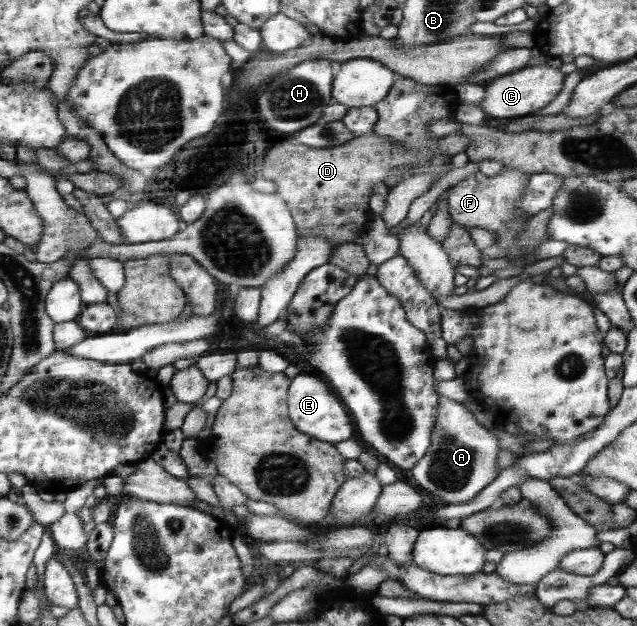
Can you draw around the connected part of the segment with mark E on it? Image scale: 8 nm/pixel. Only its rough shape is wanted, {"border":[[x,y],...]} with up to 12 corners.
{"border":[[297,373],[288,416],[302,433],[329,444],[353,434],[336,395]]}

